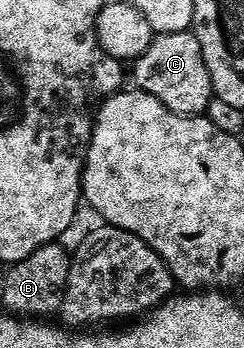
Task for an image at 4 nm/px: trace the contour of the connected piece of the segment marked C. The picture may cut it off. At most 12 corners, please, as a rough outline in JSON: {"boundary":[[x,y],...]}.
{"boundary":[[193,31],[157,33],[133,87],[182,116],[205,113],[210,71]]}

